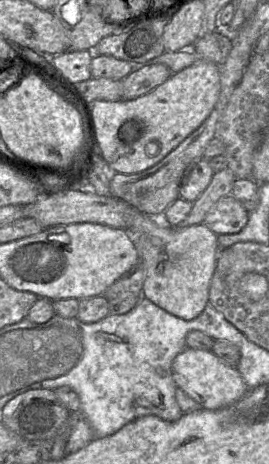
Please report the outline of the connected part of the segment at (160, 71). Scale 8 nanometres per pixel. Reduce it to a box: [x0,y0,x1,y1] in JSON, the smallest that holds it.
[122,64,173,100]

